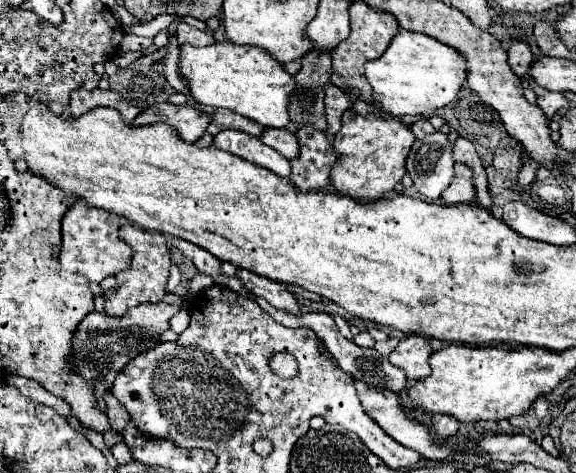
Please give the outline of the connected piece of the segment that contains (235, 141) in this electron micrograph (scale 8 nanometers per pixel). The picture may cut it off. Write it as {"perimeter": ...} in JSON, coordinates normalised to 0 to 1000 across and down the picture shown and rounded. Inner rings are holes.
{"perimeter":[[[385,275],[382,283],[372,288],[368,309],[378,317],[389,317],[389,321],[399,321],[406,330],[417,330],[417,334],[424,334],[444,351],[455,351],[462,359],[472,359],[476,368],[483,368],[490,376],[503,372],[500,338],[490,326],[483,326],[476,313],[455,304],[451,292],[434,288],[427,279]]]}

